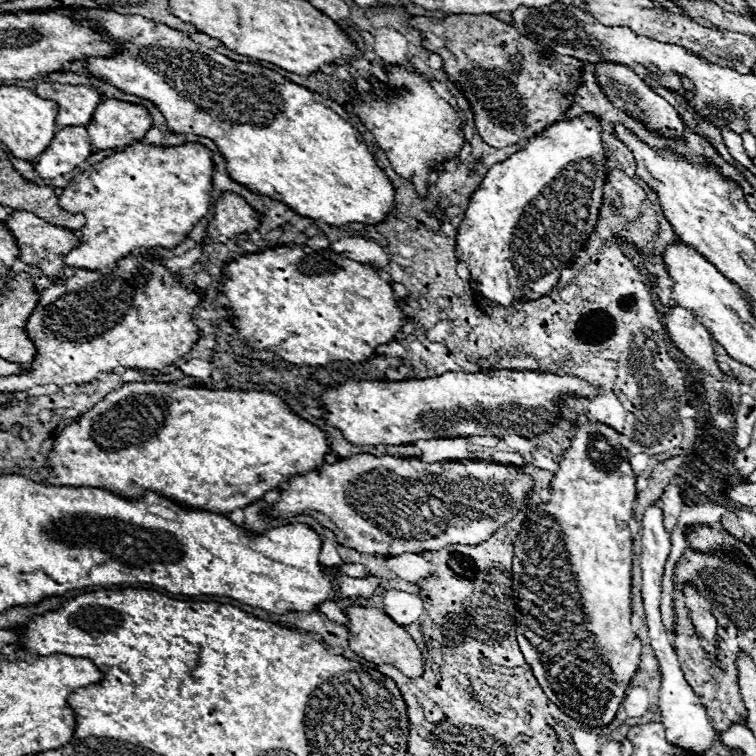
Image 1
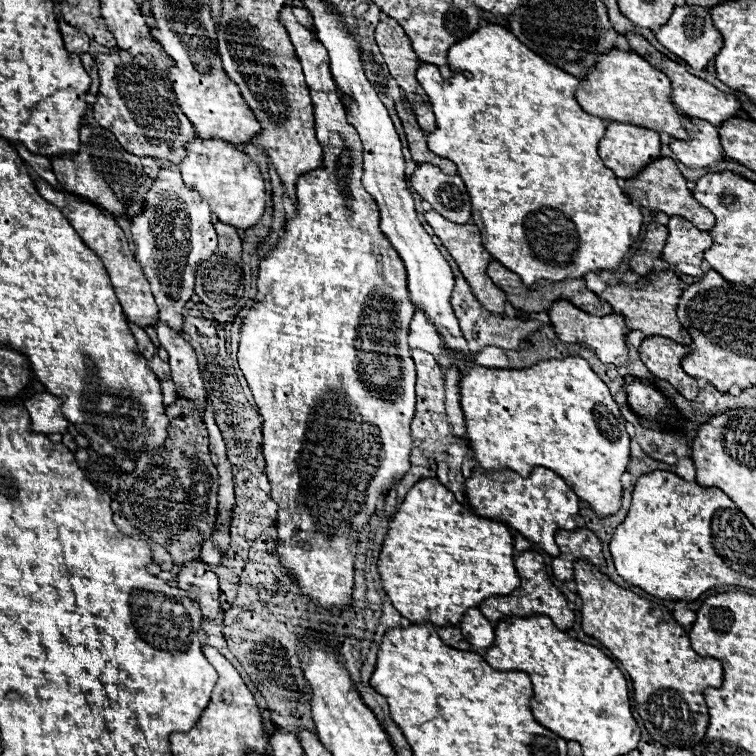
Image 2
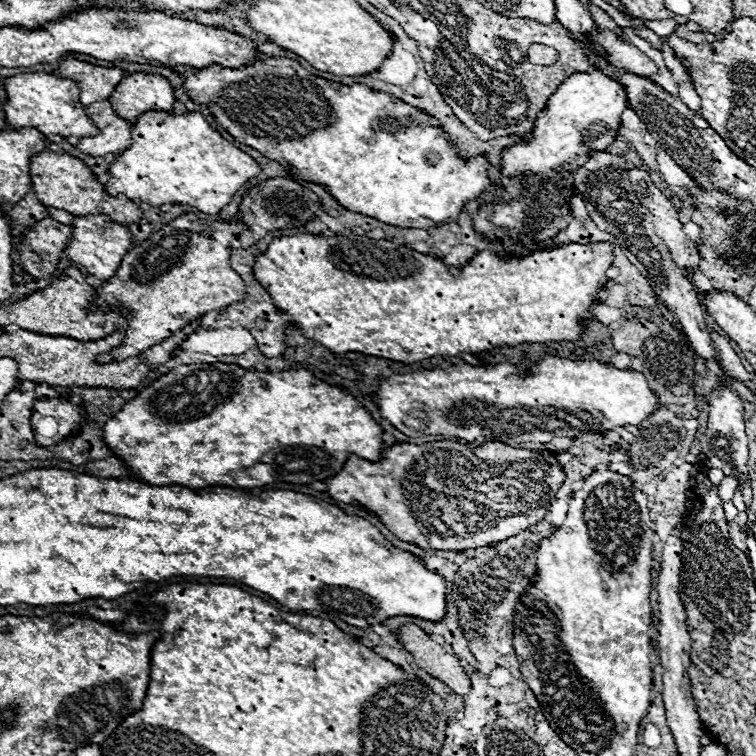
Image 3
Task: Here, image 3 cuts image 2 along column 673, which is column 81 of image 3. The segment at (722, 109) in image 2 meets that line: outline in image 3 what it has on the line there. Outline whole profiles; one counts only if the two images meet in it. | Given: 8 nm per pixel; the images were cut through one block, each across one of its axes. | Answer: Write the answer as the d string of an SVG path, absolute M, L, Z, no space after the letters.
M66 60L58 70L60 76L72 78L80 84L80 102L84 106L108 100L116 84L120 84L120 80L124 78L124 72L120 68L102 68L82 60Z

